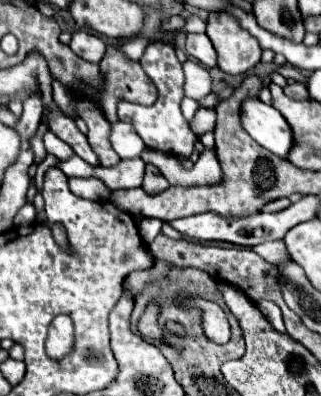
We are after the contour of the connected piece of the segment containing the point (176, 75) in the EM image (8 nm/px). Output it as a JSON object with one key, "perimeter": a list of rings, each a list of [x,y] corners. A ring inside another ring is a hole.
{"perimeter":[[[151,43],[141,57],[141,67],[145,69],[145,73],[151,73],[151,81],[155,83],[159,91],[159,99],[151,107],[143,107],[143,105],[129,103],[129,101],[119,101],[117,105],[119,119],[129,121],[133,127],[137,127],[137,133],[143,137],[147,147],[163,151],[163,153],[171,153],[175,157],[189,159],[197,137],[189,129],[189,123],[185,121],[179,109],[181,99],[183,99],[183,73],[181,73],[181,63],[175,57],[175,49],[165,43]]]}

